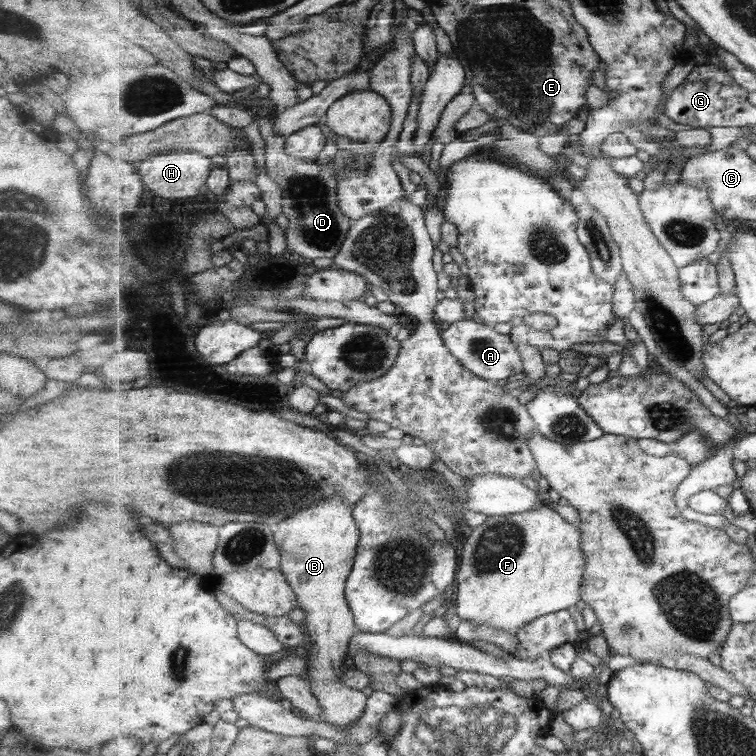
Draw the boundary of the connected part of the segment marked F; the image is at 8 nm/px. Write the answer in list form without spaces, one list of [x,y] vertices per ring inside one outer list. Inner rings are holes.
[[[549,503],[521,514],[487,518],[483,524],[474,528],[462,546],[453,598],[457,604],[457,616],[462,621],[487,623],[517,634],[523,625],[539,617],[575,606],[582,598],[581,586],[587,566],[581,536],[582,528],[569,524]]]

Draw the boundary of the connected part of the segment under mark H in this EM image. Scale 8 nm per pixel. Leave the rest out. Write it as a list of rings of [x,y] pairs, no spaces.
[[[173,150],[169,153],[159,153],[151,155],[143,161],[139,161],[138,173],[142,176],[147,190],[153,190],[157,196],[155,198],[169,198],[169,200],[182,200],[195,196],[201,186],[206,186],[206,181],[211,174],[213,165],[211,157],[204,154],[192,153],[191,151]]]

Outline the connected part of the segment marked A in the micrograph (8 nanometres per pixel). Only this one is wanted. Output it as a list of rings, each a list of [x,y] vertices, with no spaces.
[[[463,319],[450,324],[449,328],[442,332],[442,336],[451,354],[454,354],[463,366],[480,378],[495,382],[523,373],[523,356],[508,329],[488,325],[484,321]]]

